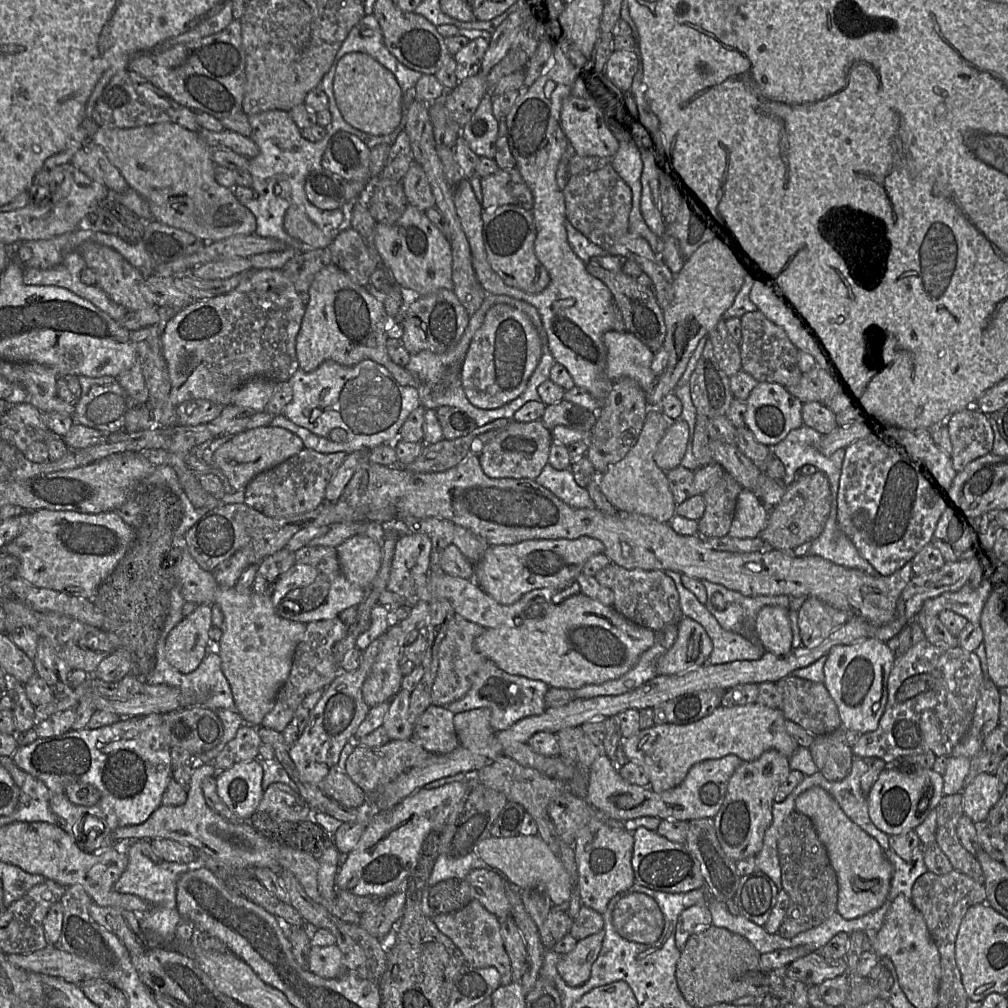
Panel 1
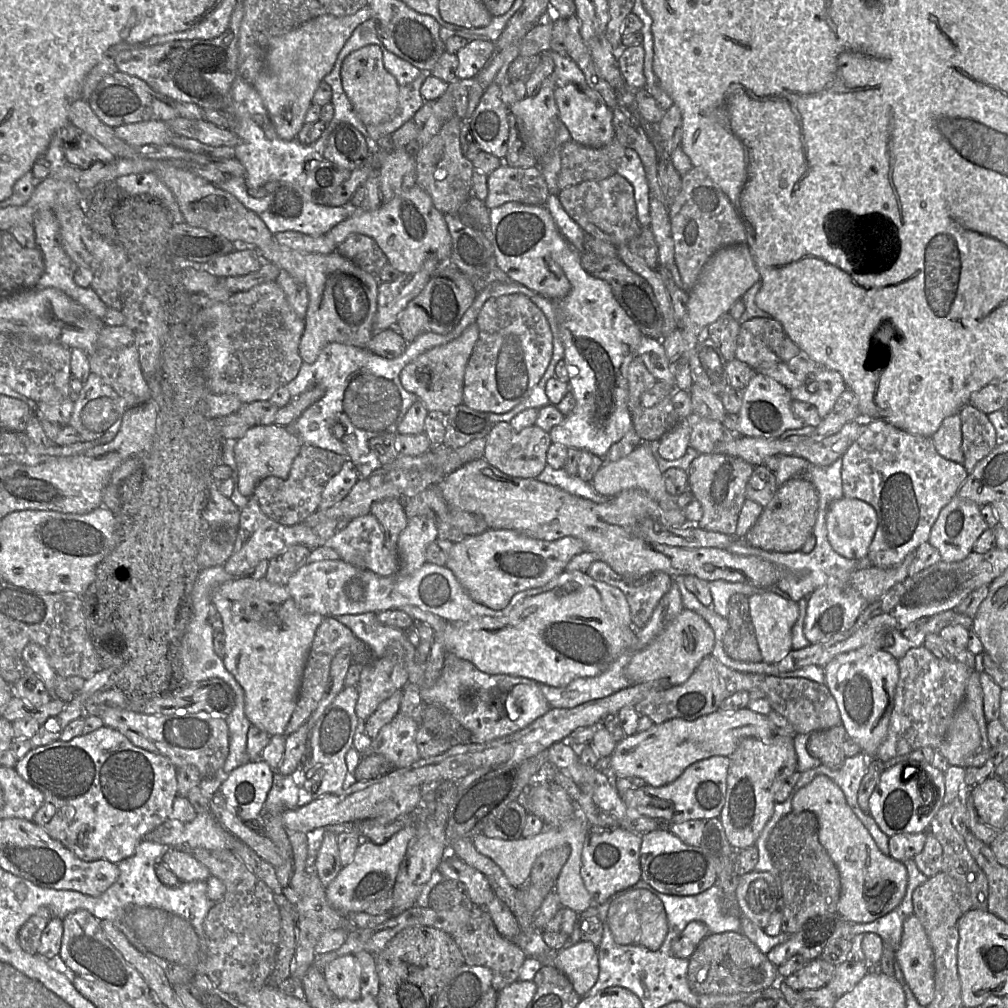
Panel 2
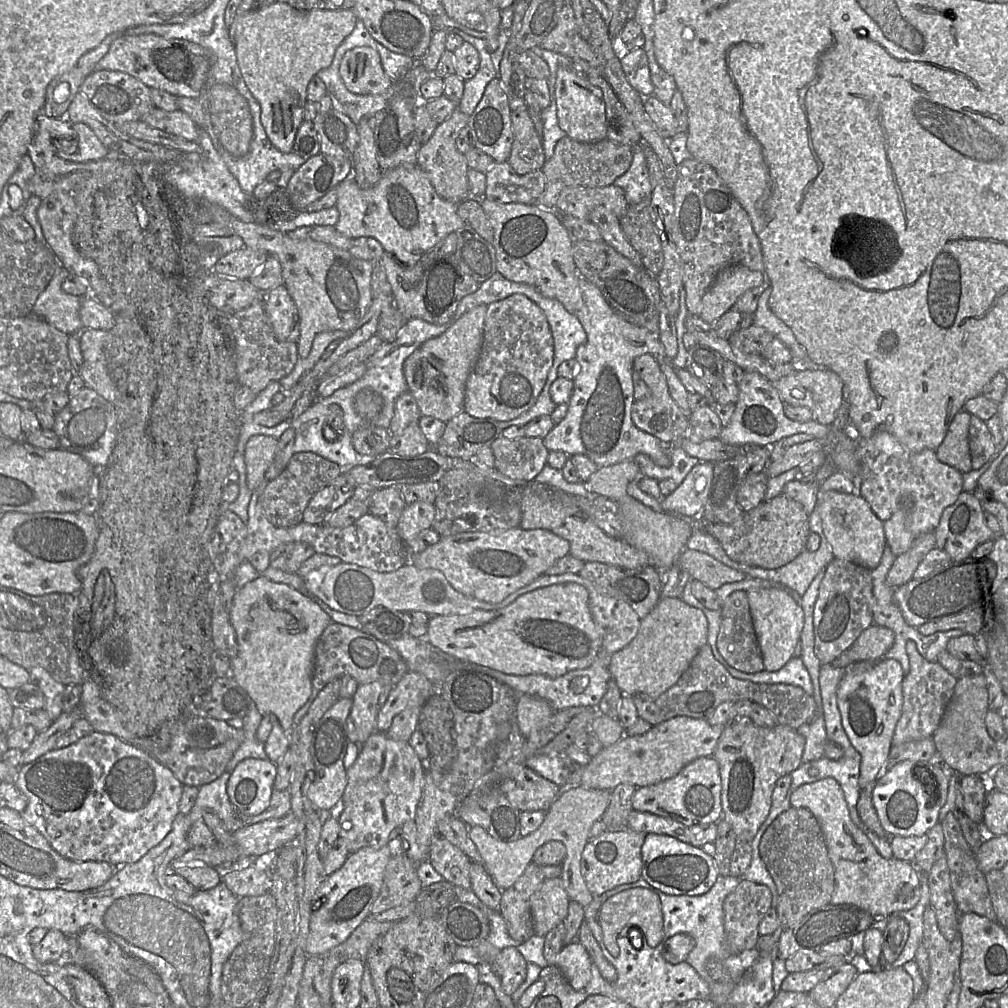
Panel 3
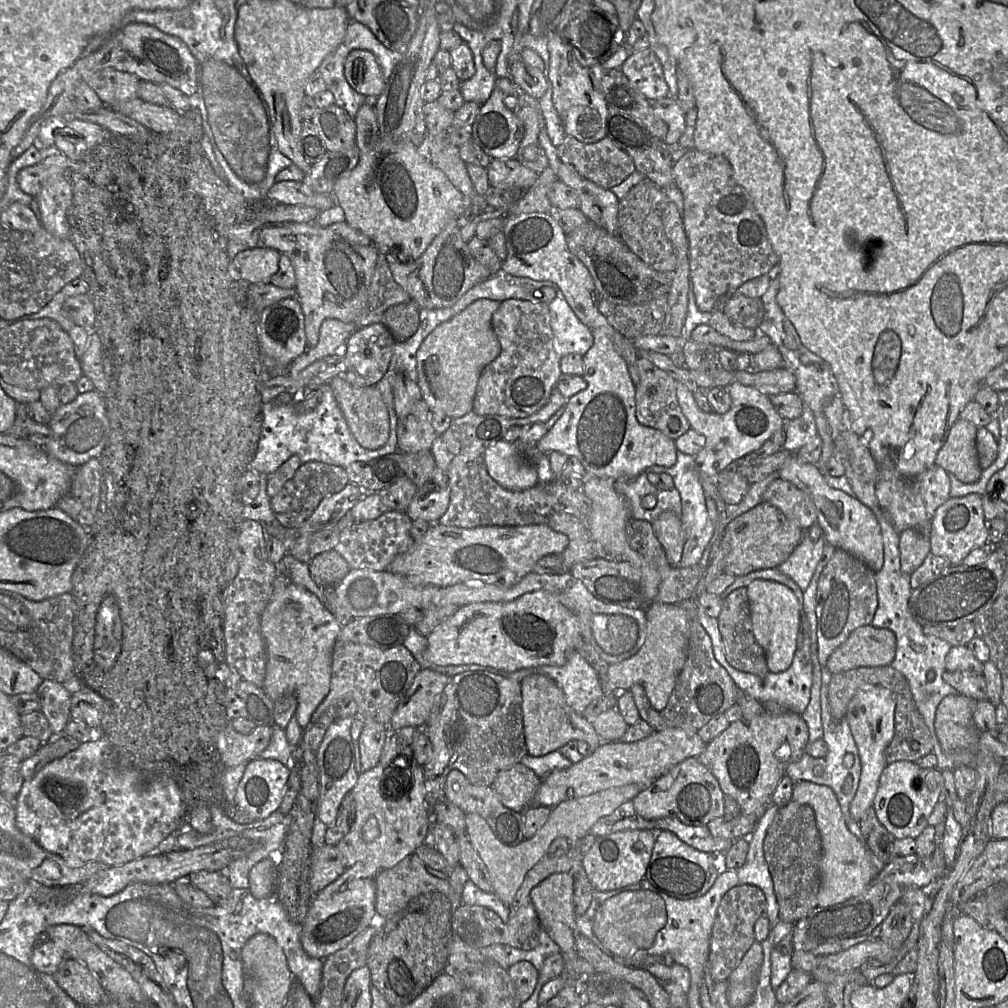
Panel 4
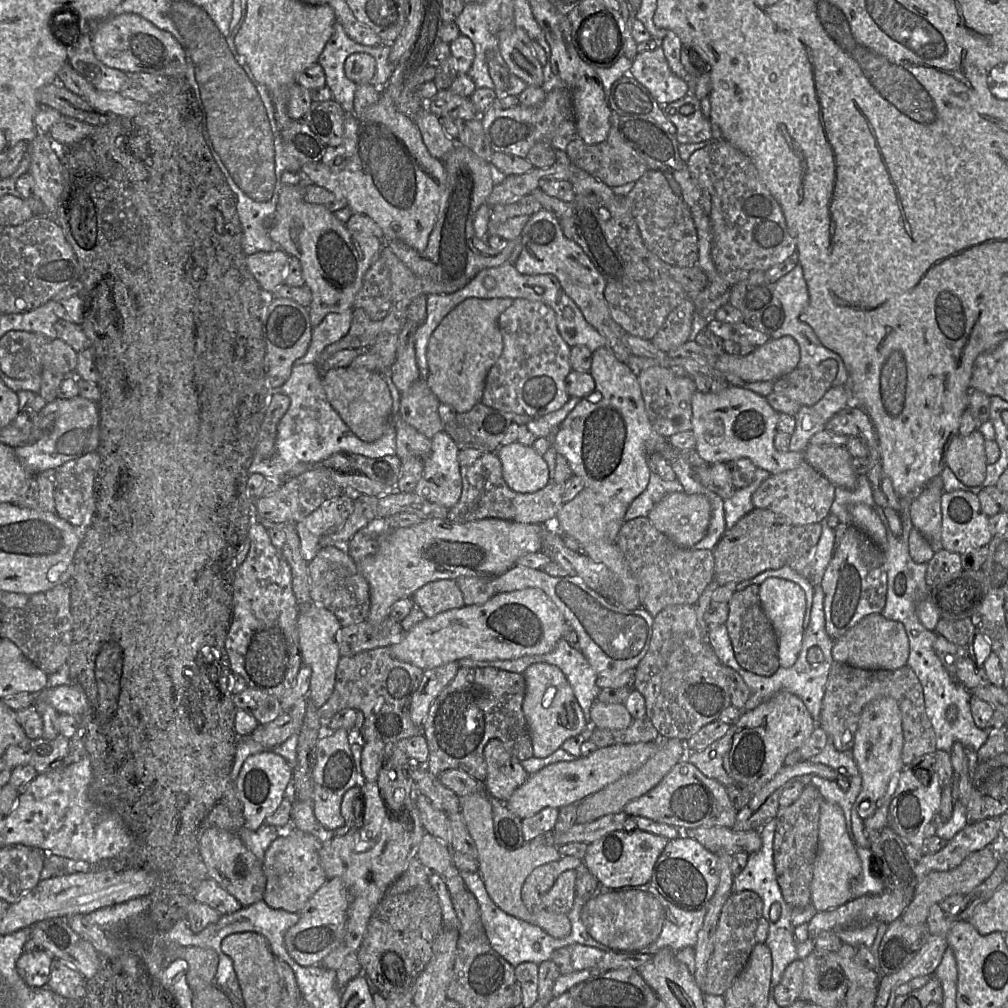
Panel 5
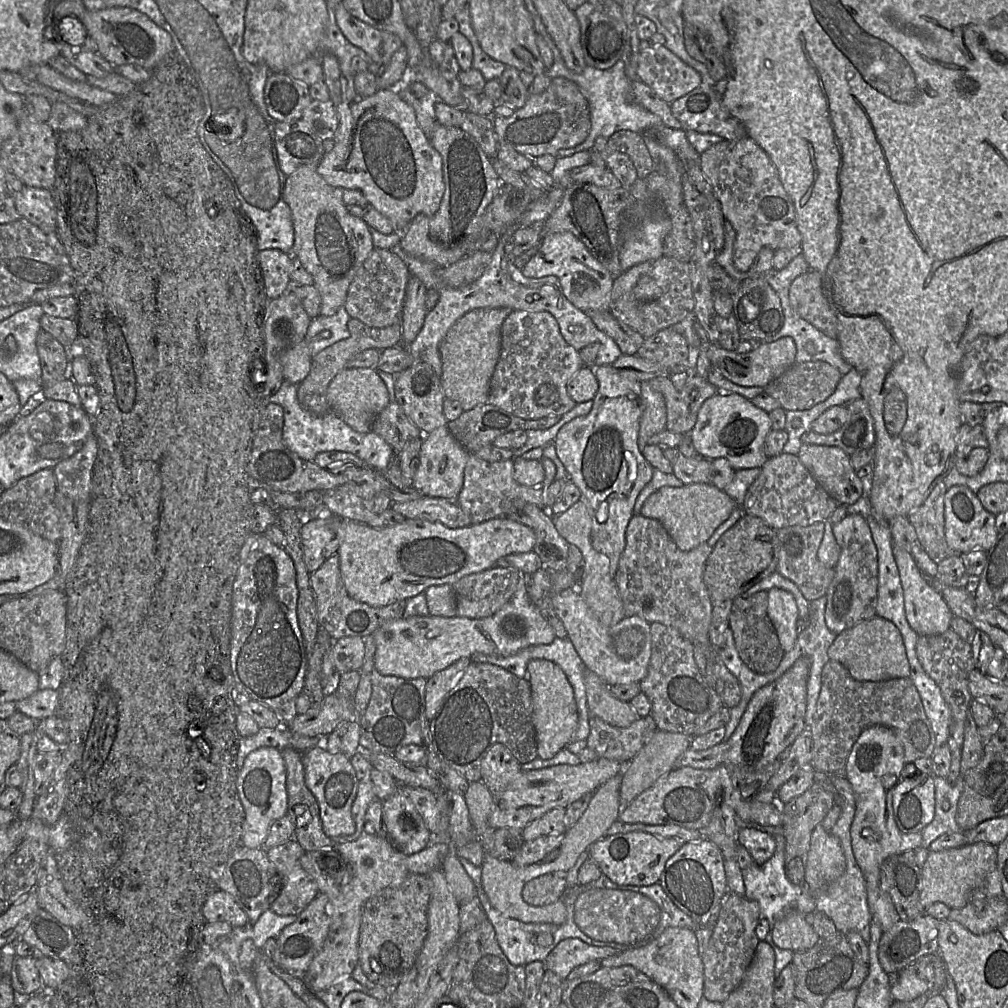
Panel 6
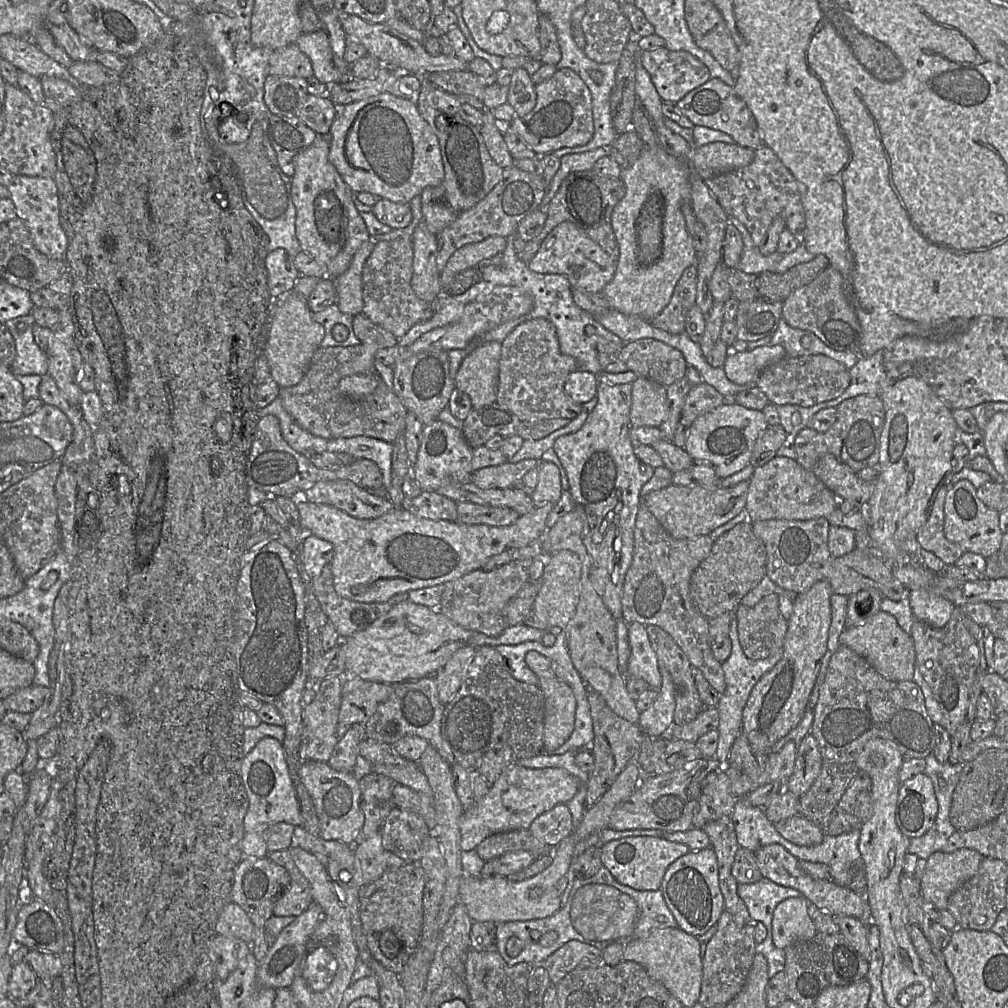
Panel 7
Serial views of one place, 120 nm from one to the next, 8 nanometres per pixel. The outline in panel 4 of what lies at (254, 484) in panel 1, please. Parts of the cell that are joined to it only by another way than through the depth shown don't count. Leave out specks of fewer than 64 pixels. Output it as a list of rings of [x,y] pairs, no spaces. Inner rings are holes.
[[[315,461],[301,463],[293,477],[275,496],[270,498],[272,513],[284,528],[296,531],[324,498],[342,491],[348,483],[345,469],[340,466]]]

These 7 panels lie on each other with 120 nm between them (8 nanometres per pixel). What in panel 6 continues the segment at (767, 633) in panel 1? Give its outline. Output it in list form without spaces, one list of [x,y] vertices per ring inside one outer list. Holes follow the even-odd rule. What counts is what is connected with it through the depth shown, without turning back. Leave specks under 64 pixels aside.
[[[771,588],[768,593],[767,613],[773,623],[783,651],[795,646],[799,633],[799,611],[794,596],[781,588]]]

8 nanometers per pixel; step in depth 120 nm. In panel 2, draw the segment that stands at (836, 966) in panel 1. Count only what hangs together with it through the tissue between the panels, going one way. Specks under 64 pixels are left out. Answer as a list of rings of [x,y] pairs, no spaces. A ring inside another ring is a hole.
[[[819,957],[811,960],[794,974],[782,979],[784,985],[795,991],[826,986],[832,979],[835,965]]]

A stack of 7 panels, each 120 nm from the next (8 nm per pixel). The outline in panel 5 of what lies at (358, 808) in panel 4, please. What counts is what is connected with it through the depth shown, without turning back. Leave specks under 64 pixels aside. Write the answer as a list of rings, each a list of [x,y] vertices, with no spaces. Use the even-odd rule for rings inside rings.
[[[366,781],[360,788],[365,799],[363,821],[356,822],[346,835],[323,843],[319,852],[320,863],[327,878],[341,878],[349,894],[344,937],[339,946],[320,962],[320,965],[335,971],[346,956],[359,950],[377,905],[386,895],[388,887],[407,870],[411,861],[417,858],[418,849],[426,833],[414,801],[402,815],[394,817],[387,809],[376,782]]]

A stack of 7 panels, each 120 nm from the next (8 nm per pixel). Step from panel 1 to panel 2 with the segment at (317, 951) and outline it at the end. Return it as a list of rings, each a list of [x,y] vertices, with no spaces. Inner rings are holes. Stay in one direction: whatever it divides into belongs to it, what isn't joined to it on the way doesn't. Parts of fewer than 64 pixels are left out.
[[[347,954],[329,962],[322,970],[334,996],[342,1000],[361,998],[360,969],[354,955]]]

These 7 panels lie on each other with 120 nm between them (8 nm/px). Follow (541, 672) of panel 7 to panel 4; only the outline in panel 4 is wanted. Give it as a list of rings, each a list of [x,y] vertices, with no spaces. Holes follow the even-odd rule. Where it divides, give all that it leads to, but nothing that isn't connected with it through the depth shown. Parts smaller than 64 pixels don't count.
[[[533,674],[521,681],[522,714],[527,752],[534,757],[558,751],[571,740],[583,740],[596,750],[602,740],[592,723],[575,712],[566,702],[563,691],[548,676]]]

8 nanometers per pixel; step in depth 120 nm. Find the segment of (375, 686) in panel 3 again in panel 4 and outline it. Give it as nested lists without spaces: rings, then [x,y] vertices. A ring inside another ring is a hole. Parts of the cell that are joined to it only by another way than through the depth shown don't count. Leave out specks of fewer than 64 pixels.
[[[364,723],[358,738],[362,771],[368,771],[380,762],[381,753],[389,735],[389,728],[379,723]]]

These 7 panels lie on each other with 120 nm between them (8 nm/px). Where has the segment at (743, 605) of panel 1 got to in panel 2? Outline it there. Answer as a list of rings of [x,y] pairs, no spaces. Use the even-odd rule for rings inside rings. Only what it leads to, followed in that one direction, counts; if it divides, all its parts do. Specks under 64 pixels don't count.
[[[723,580],[709,582],[709,588],[713,599],[712,609],[720,616],[727,618],[729,609],[728,603],[730,597],[734,594],[744,594],[750,597],[754,594],[775,593],[782,591],[776,586],[756,587],[743,583],[730,583]]]

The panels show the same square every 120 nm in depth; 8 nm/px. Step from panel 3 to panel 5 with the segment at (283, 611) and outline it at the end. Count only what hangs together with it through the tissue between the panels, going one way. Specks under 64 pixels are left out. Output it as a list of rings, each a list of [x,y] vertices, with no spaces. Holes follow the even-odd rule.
[[[311,602],[300,607],[298,616],[299,647],[302,663],[311,668],[309,691],[306,697],[320,709],[330,698],[335,687],[336,670],[341,657],[338,634],[342,626],[336,616],[326,608]]]

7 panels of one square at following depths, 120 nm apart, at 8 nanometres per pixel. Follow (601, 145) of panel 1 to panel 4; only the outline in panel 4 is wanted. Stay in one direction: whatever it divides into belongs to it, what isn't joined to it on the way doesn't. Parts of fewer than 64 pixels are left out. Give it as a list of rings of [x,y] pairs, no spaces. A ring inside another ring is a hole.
[[[556,32],[549,34],[548,51],[550,54],[549,76],[553,87],[552,101],[564,132],[583,143],[595,143],[607,135],[608,106],[595,76],[587,67],[577,61],[573,50]]]

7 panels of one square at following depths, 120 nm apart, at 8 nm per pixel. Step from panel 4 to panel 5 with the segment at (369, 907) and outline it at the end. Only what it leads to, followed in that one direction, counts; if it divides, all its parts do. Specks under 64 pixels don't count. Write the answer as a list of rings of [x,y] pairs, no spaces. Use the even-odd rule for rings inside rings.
[[[328,879],[301,911],[298,922],[285,932],[284,943],[289,955],[302,966],[320,964],[344,937],[348,905],[349,894],[343,880]]]

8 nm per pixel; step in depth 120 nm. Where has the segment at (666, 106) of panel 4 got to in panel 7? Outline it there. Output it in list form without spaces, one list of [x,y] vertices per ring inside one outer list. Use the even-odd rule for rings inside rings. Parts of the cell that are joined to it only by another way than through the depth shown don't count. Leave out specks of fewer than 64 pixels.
[[[710,78],[675,104],[680,114],[687,117],[694,126],[724,132],[734,139],[735,144],[744,148],[757,150],[764,146],[756,120],[746,103],[735,93],[733,87],[717,78]]]

